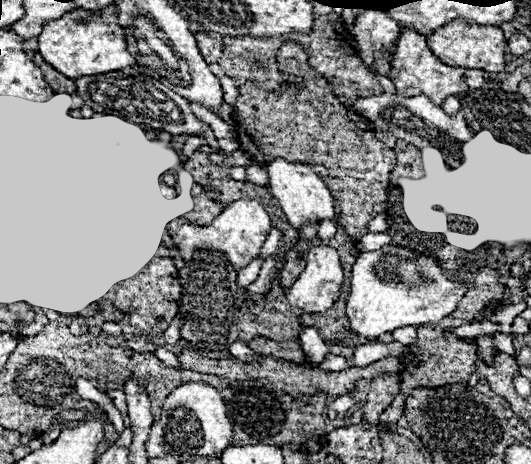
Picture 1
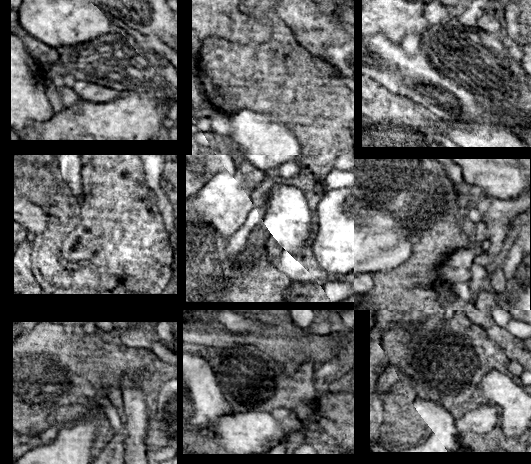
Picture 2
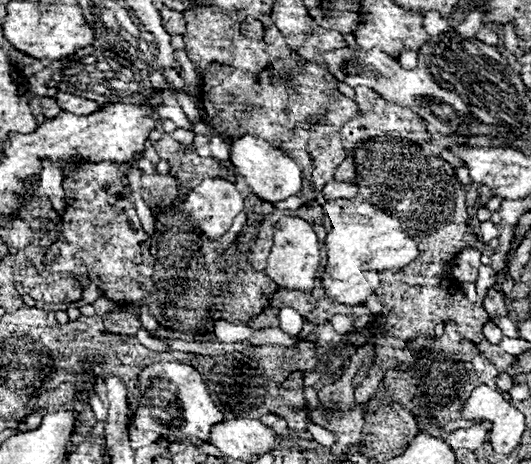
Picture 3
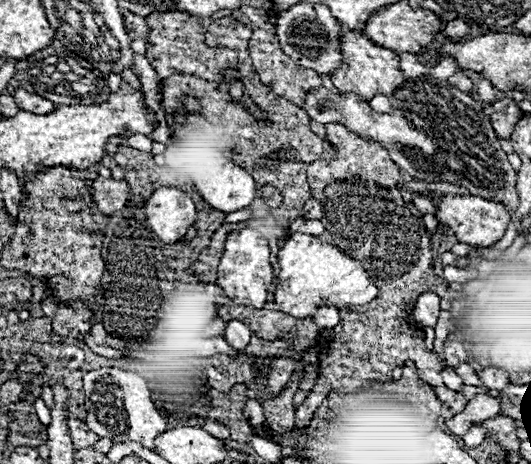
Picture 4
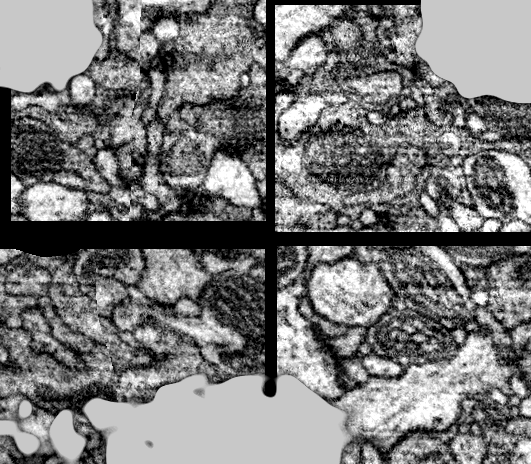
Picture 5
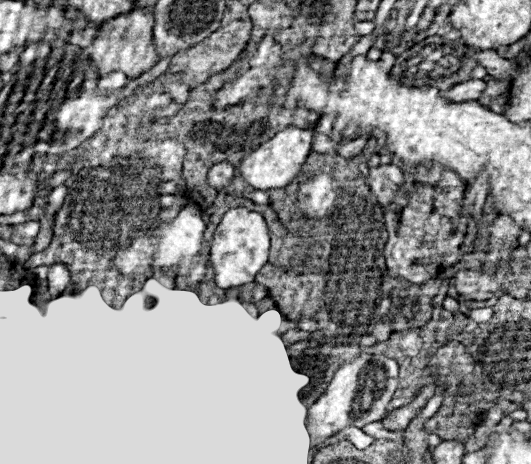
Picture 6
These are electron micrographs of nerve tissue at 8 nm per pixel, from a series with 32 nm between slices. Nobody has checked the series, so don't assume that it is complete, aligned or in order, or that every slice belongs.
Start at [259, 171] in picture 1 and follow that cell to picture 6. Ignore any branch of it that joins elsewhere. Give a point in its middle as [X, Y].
[321, 144]

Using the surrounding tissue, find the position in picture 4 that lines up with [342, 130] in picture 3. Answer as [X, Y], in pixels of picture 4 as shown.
[310, 167]

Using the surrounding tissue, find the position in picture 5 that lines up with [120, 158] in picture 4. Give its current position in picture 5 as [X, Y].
[476, 413]

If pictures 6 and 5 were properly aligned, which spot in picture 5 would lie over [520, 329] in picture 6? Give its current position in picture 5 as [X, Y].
[338, 135]

